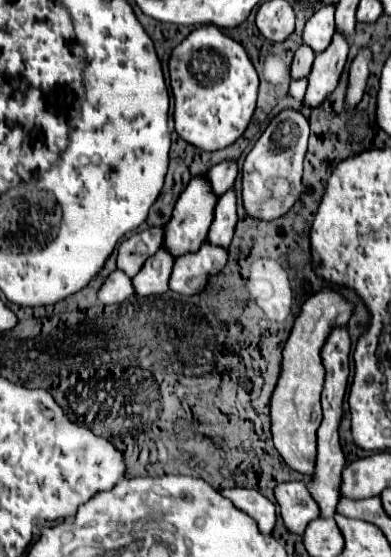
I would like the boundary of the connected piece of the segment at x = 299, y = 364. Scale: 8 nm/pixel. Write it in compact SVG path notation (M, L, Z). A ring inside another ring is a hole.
M322 289L302 305L302 313L298 315L294 329L284 345L280 379L270 399L272 437L274 437L274 447L288 463L288 467L292 467L294 471L306 477L312 475L316 465L316 431L322 421L320 393L322 393L326 371L320 359L320 351L328 335L332 333L332 329L344 327L350 315L352 315L352 305L340 293L332 289Z

